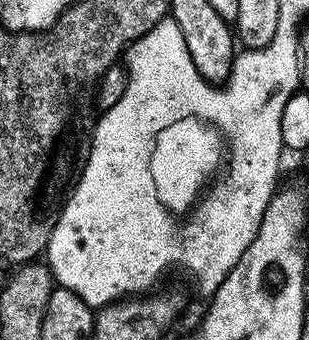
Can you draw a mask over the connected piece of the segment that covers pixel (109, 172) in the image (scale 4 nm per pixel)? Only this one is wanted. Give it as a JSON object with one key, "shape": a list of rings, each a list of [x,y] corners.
{"shape":[[[168,17],[145,37],[131,43],[124,56],[125,63],[126,71],[130,74],[126,92],[119,97],[118,104],[103,119],[101,116],[97,120],[86,167],[82,170],[82,177],[78,180],[70,198],[66,200],[61,217],[58,218],[50,248],[46,250],[44,256],[45,262],[59,288],[70,290],[93,309],[109,307],[110,304],[125,300],[127,297],[142,297],[153,292],[157,288],[154,286],[161,281],[162,274],[172,270],[173,267],[187,271],[194,278],[200,294],[213,297],[220,289],[220,285],[224,285],[232,269],[236,269],[244,253],[248,253],[248,249],[256,241],[266,211],[270,208],[270,202],[274,200],[279,190],[278,170],[282,167],[284,153],[278,150],[278,119],[270,119],[270,123],[266,123],[266,119],[262,119],[262,123],[250,123],[250,119],[254,119],[254,103],[250,103],[250,99],[242,99],[242,103],[238,103],[238,95],[254,91],[254,59],[235,58],[234,72],[231,74],[228,89],[210,84],[196,69],[194,55],[188,53],[188,41],[184,41],[184,33],[180,33],[180,25],[176,25],[173,17]]]}

